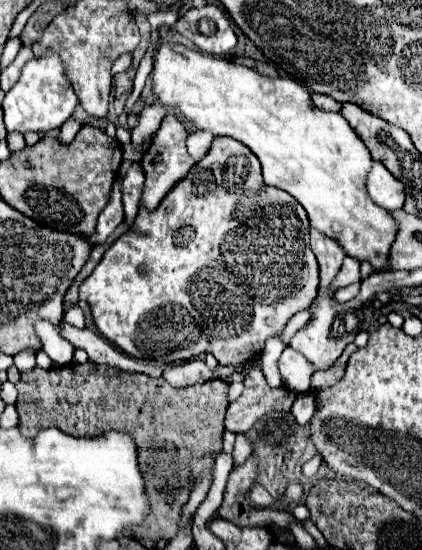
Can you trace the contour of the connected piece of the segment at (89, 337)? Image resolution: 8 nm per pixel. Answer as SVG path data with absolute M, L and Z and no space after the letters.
M63 322L58 332L63 338L70 340L74 344L74 348L86 350L88 358L96 364L108 364L108 366L116 366L124 372L140 372L140 374L148 374L148 376L156 376L156 378L160 378L160 368L164 368L162 362L138 360L128 354L120 354L120 350L116 346L112 346L104 336L100 336L88 328L84 328L84 332L82 332L80 328L74 328Z

